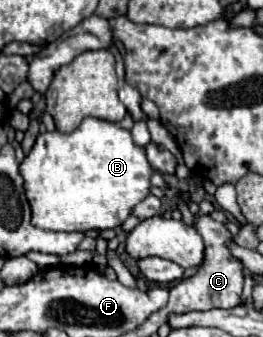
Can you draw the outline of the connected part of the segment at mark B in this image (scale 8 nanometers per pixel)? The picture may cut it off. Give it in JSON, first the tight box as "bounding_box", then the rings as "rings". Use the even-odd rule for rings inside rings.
{"bounding_box":[20,117,154,231],"rings":[[[86,117],[72,133],[42,133],[20,163],[20,173],[26,181],[26,197],[32,205],[32,225],[44,231],[102,231],[120,227],[132,209],[150,195],[150,177],[154,169],[146,157],[146,149],[134,143],[130,131],[112,121]]]}

